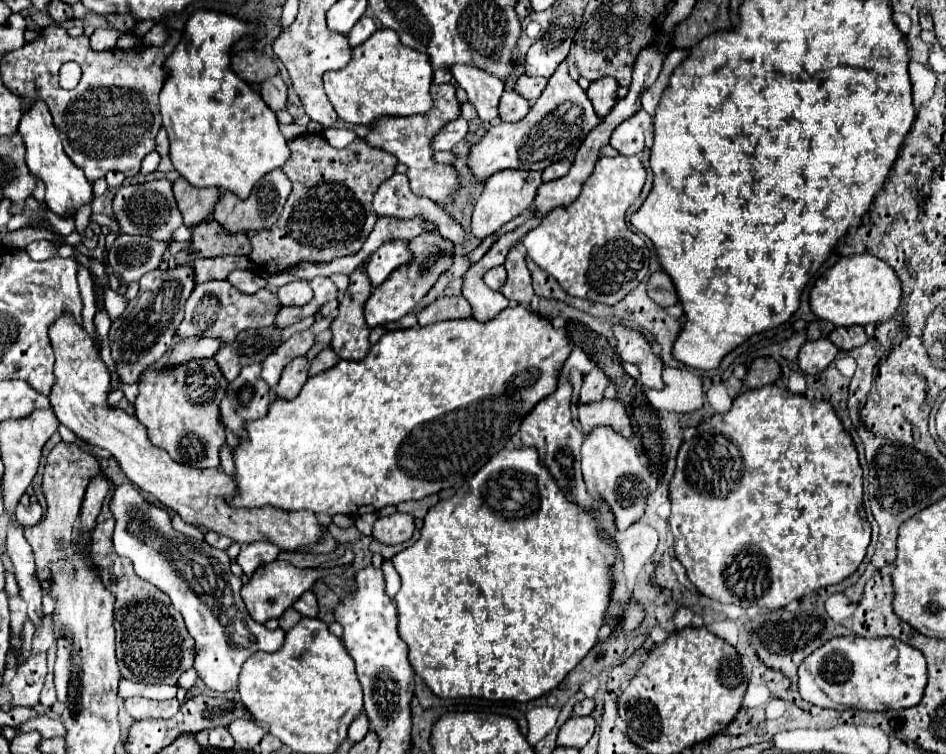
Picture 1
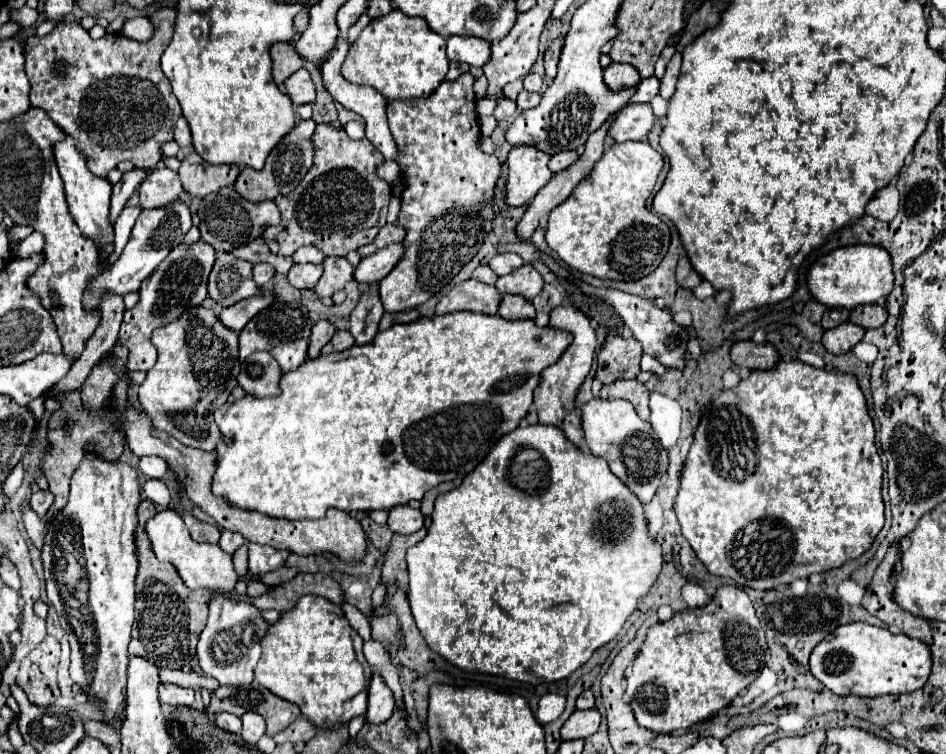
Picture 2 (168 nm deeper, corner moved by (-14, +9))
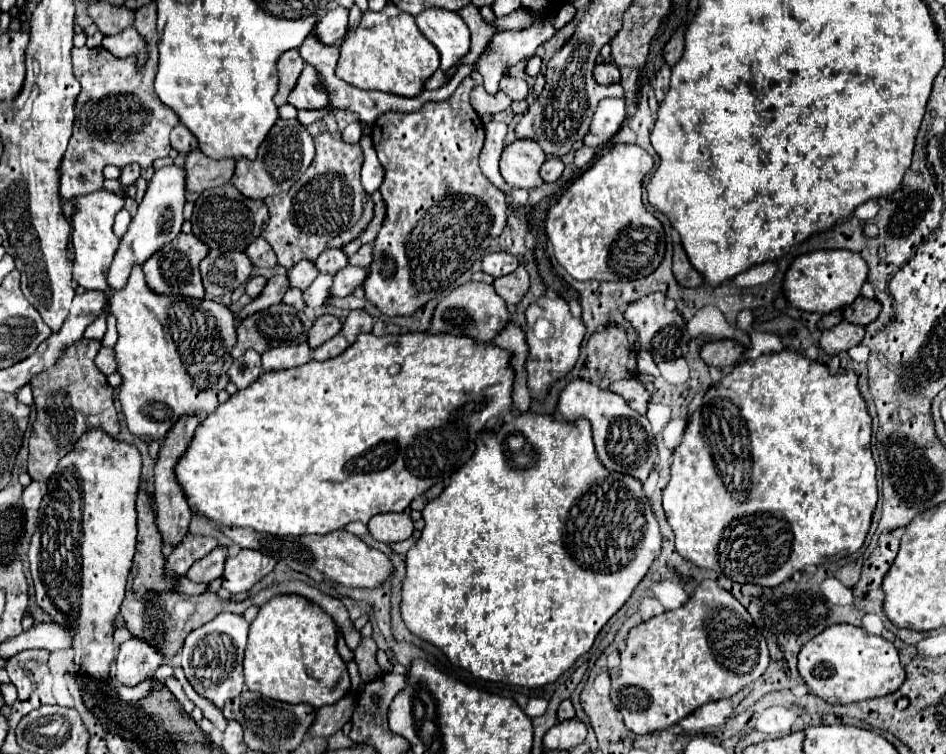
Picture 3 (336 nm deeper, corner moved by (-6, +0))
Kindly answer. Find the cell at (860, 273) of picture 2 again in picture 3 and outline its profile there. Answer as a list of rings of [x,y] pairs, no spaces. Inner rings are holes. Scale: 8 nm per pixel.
[[[818,249],[798,255],[790,263],[782,281],[782,289],[786,299],[798,309],[830,313],[854,301],[854,297],[860,295],[860,287],[866,283],[866,277],[868,265],[860,255],[846,249]]]

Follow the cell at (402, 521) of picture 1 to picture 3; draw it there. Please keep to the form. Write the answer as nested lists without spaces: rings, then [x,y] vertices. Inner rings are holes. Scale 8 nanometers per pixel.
[[[378,513],[368,521],[368,531],[376,541],[390,545],[412,537],[414,525],[406,513]]]

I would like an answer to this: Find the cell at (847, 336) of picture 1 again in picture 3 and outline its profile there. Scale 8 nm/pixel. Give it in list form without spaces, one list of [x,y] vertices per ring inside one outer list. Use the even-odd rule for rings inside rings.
[[[860,295],[854,303],[844,307],[844,319],[856,325],[868,325],[878,317],[880,307],[882,305],[876,299],[866,299],[864,295]]]

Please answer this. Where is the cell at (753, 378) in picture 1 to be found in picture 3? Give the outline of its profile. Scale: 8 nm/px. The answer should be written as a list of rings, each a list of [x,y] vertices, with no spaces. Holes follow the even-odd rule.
[[[734,339],[710,341],[700,349],[700,357],[706,361],[706,365],[718,365],[722,369],[730,369],[734,363],[738,363],[742,353],[744,347]]]

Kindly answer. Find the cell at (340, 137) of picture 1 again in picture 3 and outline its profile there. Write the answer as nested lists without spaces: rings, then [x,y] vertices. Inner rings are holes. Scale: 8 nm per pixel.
[[[350,123],[350,125],[342,131],[342,139],[344,139],[346,143],[358,143],[360,137],[362,137],[362,131],[360,131],[358,123]]]

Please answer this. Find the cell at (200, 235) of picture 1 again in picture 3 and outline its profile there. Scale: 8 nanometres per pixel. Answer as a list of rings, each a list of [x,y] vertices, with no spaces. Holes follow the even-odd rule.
[[[224,183],[220,187],[204,191],[194,201],[194,213],[192,213],[192,233],[210,249],[228,249],[228,251],[244,251],[250,241],[254,241],[264,225],[266,225],[268,209],[264,201],[248,199],[244,197],[232,183]]]

